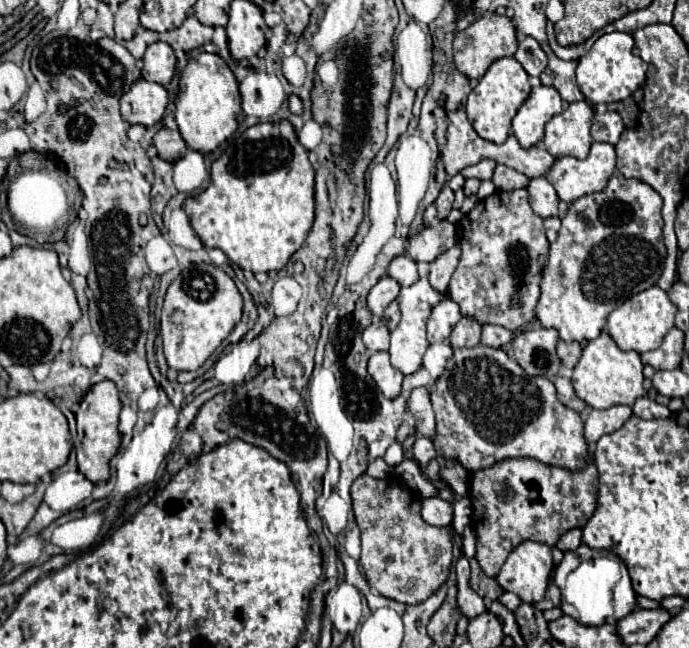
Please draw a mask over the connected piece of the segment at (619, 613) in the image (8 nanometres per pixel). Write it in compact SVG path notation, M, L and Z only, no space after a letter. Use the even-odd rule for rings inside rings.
M622 576L620 582L618 582L618 588L614 592L614 618L620 620L622 616L634 612L638 606L636 606L636 594L632 590L632 584L630 584L630 576Z

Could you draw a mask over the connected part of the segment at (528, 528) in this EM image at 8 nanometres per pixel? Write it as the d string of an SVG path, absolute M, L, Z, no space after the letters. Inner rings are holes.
M592 454L588 466L580 472L548 466L532 458L506 458L474 472L470 486L470 526L476 532L476 560L480 568L488 576L498 576L508 554L524 540L556 546L564 532L586 526L594 514L596 500L598 470Z

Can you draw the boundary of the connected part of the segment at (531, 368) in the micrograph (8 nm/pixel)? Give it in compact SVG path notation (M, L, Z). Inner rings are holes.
M548 328L522 332L512 342L514 358L524 368L526 374L554 378L562 368L562 362L558 360L556 354L558 340L560 340L558 332Z

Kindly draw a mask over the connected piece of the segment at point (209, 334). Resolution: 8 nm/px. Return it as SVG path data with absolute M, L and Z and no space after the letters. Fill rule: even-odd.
M192 264L170 284L162 306L160 332L168 366L178 372L198 370L228 338L240 316L242 296L234 280L212 264Z

